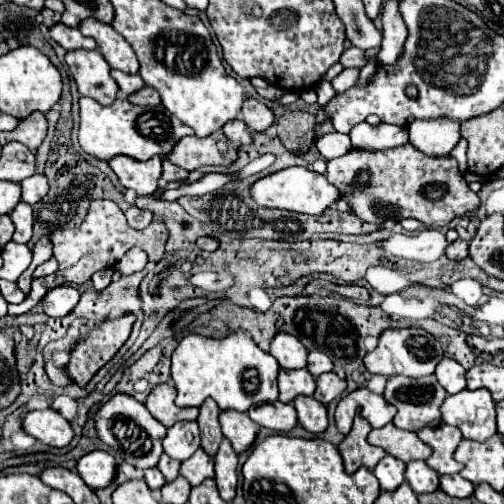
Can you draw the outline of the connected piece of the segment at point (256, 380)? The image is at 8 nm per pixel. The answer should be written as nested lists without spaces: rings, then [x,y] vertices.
[[[233,330],[223,338],[203,334],[185,336],[171,358],[171,378],[177,388],[175,402],[179,406],[201,406],[211,396],[221,410],[249,410],[253,404],[277,400],[279,362],[261,350],[245,330]]]

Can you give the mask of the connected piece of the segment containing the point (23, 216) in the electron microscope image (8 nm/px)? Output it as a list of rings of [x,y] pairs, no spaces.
[[[19,202],[19,206],[15,206],[15,210],[9,216],[15,224],[13,240],[27,244],[31,240],[31,230],[33,230],[33,210],[31,210],[31,206],[25,204],[25,202]]]

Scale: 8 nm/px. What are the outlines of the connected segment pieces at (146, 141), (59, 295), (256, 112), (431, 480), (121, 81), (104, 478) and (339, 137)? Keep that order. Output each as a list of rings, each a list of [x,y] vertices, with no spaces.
[[[79,98],[79,146],[99,158],[109,160],[117,154],[131,156],[135,160],[149,160],[151,156],[167,154],[179,138],[193,134],[183,122],[179,122],[163,106],[137,106],[123,98],[117,98],[111,106],[101,106],[91,98]]]
[[[57,286],[45,294],[43,312],[47,316],[55,316],[55,318],[65,316],[77,306],[79,296],[81,296],[81,292],[73,286]]]
[[[245,98],[243,108],[241,108],[241,120],[247,124],[251,132],[263,132],[271,126],[273,122],[273,112],[259,100],[255,98]]]
[[[411,460],[405,470],[405,480],[413,488],[415,494],[433,492],[439,488],[439,474],[431,470],[423,460]]]
[[[111,70],[111,78],[119,84],[121,96],[129,96],[133,90],[143,88],[143,80],[139,74],[127,74],[127,72],[119,72],[119,70]]]
[[[93,450],[93,452],[85,454],[83,458],[79,458],[79,462],[77,462],[79,476],[93,490],[109,486],[115,478],[115,470],[117,470],[115,458],[103,450]]]
[[[339,132],[322,135],[315,140],[315,146],[326,160],[343,156],[352,149],[349,135]]]

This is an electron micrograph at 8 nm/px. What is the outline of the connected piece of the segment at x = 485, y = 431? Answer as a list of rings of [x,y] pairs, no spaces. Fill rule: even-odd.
[[[461,390],[443,400],[443,422],[457,426],[463,438],[483,442],[497,434],[495,402],[489,390]]]

